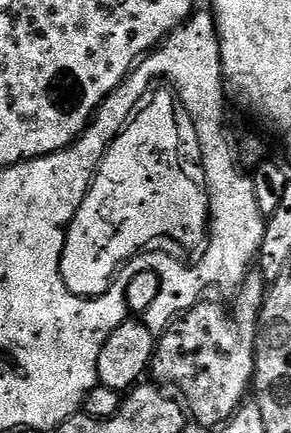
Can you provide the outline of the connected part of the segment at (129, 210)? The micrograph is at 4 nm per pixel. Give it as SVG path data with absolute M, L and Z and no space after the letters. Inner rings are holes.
M155 89L137 107L133 118L127 122L126 127L116 136L116 140L106 149L104 160L94 172L94 179L88 188L88 192L84 196L84 204L80 204L80 208L76 212L76 216L72 220L72 224L66 230L66 243L64 244L64 252L62 253L62 279L64 284L73 294L78 294L82 298L96 298L103 294L109 288L111 282L114 281L115 274L127 265L135 256L143 253L145 246L153 244L157 238L170 238L170 256L168 256L169 264L182 266L183 270L191 273L197 270L198 266L205 265L208 262L210 246L214 242L214 203L213 203L213 187L210 186L209 171L206 168L206 153L204 136L198 130L198 119L194 116L194 110L190 110L185 102L185 98L180 92L175 90Z

